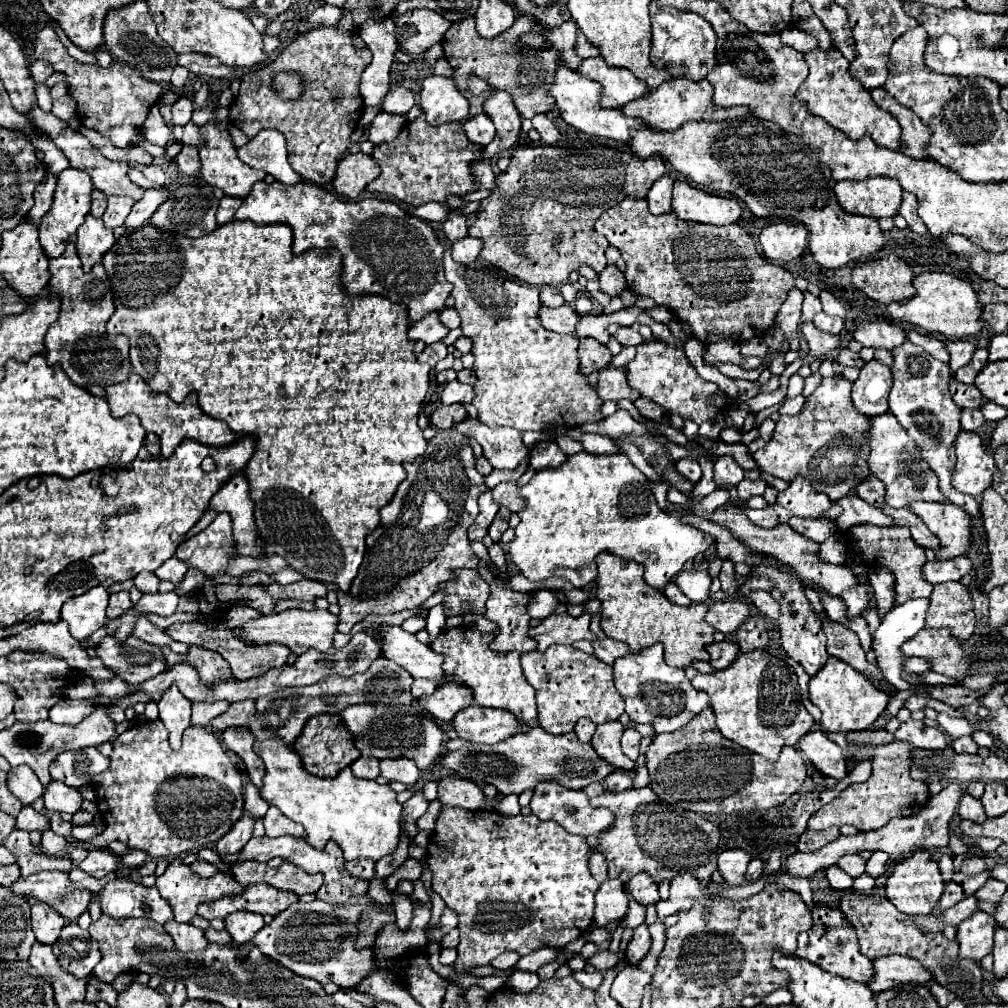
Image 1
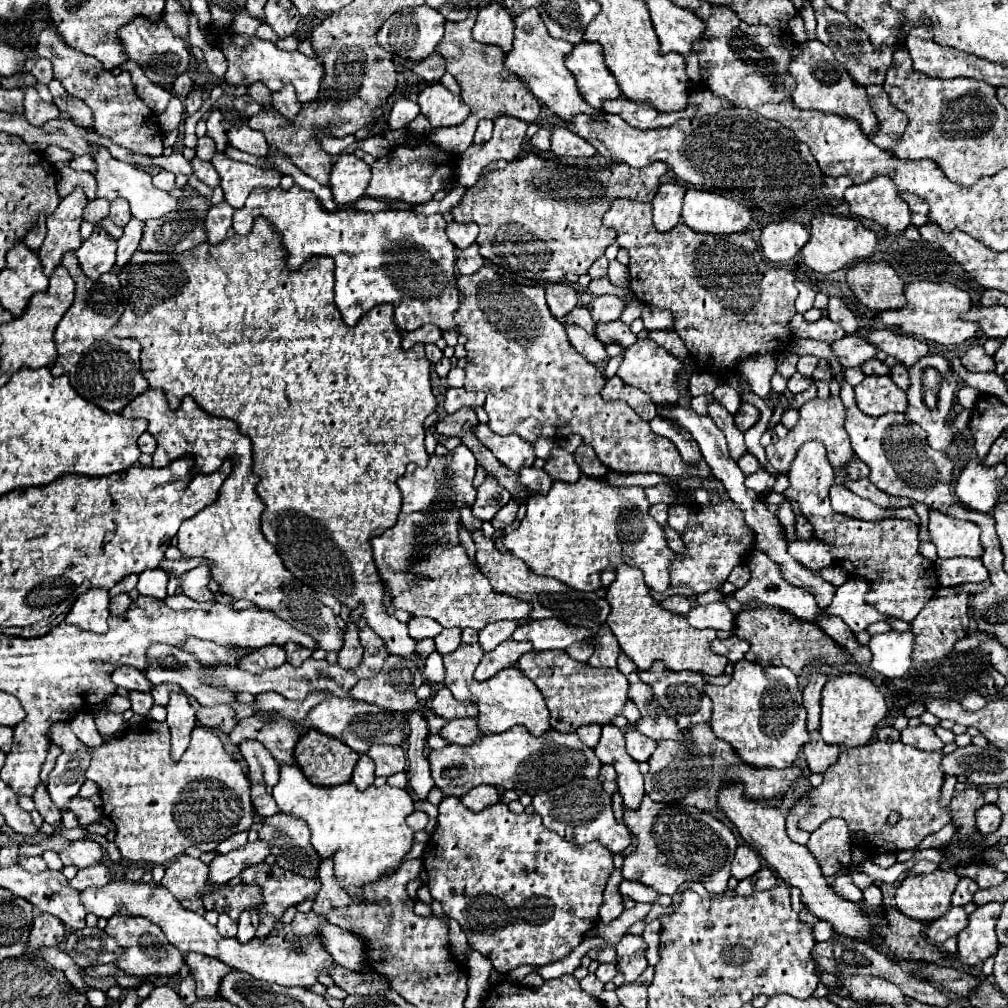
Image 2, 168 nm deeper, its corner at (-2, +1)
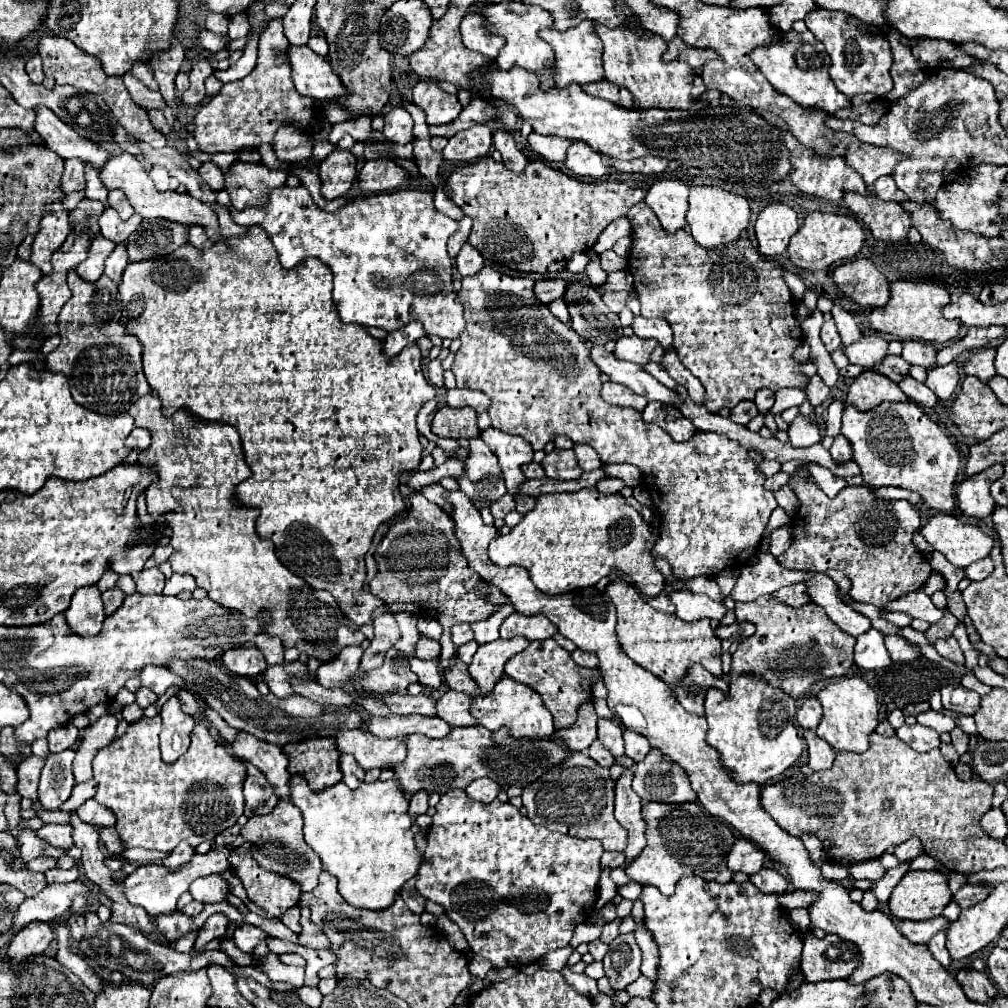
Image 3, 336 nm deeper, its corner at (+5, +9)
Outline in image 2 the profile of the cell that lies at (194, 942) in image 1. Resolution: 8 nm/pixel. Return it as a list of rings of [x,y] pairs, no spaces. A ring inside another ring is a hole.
[[[189,953],[185,961],[197,981],[197,999],[221,999],[219,983],[231,969],[225,967],[225,963],[219,959],[209,959],[207,955],[197,953]]]

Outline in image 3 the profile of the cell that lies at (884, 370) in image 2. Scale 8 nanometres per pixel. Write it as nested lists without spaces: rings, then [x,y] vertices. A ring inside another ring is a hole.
[[[886,355],[886,359],[882,359],[882,363],[878,363],[878,373],[890,377],[892,381],[900,381],[904,375],[908,375],[908,367],[910,363],[906,363],[900,355]]]

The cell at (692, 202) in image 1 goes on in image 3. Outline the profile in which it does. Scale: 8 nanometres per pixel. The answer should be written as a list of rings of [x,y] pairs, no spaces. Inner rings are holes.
[[[692,185],[690,197],[688,197],[686,221],[690,227],[690,235],[696,239],[696,243],[700,243],[706,249],[714,249],[714,247],[720,247],[720,245],[726,245],[726,243],[738,239],[746,231],[746,227],[750,223],[748,201],[742,195],[732,195],[724,189]]]

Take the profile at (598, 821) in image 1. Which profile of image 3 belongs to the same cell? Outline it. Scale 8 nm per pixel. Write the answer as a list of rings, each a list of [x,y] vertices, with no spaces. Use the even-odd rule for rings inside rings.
[[[574,753],[558,767],[530,783],[522,793],[528,817],[536,825],[578,839],[598,839],[606,851],[626,849],[626,829],[614,819],[614,781],[608,769],[600,767],[584,753]]]

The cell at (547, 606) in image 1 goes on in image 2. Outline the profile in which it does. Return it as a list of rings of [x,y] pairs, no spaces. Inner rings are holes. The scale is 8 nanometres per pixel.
[[[455,545],[455,547],[435,547],[429,551],[429,555],[419,557],[415,565],[409,567],[409,571],[417,577],[419,583],[413,583],[409,591],[399,593],[397,597],[391,599],[391,605],[395,609],[403,609],[411,613],[413,617],[425,615],[441,623],[443,627],[473,627],[481,631],[485,625],[501,619],[525,619],[529,615],[529,603],[521,603],[519,599],[513,599],[509,595],[495,593],[489,587],[489,581],[477,571],[475,563],[467,557],[465,547]],[[515,609],[515,613],[511,611]]]

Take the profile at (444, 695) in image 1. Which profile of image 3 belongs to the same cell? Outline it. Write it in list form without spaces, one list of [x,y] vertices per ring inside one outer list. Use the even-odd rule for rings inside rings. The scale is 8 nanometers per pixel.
[[[446,691],[438,701],[436,701],[436,711],[438,717],[450,723],[452,727],[466,727],[466,725],[476,725],[474,717],[468,711],[470,707],[470,697],[458,691]]]

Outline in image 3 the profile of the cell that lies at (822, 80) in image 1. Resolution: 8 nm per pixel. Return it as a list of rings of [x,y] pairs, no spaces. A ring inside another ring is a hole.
[[[778,31],[772,37],[770,47],[758,47],[752,53],[752,61],[762,71],[762,75],[774,85],[776,91],[780,91],[782,95],[788,95],[790,99],[794,99],[800,105],[818,107],[828,113],[836,113],[840,109],[850,107],[850,99],[846,95],[842,95],[836,89],[834,81],[830,79],[830,73],[828,73],[830,57],[826,55],[824,45],[812,35],[812,31],[804,31],[804,33]]]

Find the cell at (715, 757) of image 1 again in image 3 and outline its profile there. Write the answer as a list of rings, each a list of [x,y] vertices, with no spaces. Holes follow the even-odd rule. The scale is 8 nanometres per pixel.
[[[652,747],[642,763],[636,765],[632,789],[644,803],[686,803],[696,801],[696,791],[690,787],[686,771],[672,759],[666,759],[662,751]]]

